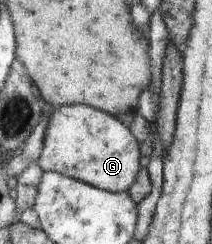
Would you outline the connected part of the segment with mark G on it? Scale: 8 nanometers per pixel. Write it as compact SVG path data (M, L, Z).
M84 104L60 106L51 111L42 151L37 162L44 172L58 172L101 190L118 193L128 191L141 171L138 141L132 137L128 126L124 127L117 116Z

